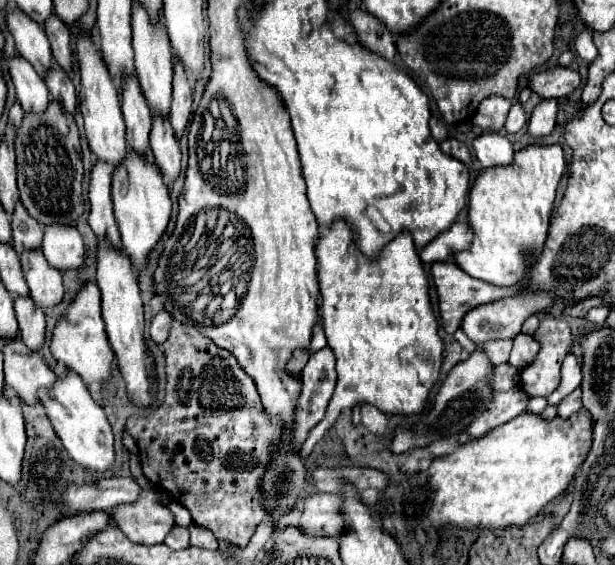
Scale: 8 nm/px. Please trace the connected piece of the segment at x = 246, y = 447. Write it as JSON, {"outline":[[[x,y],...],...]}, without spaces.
{"outline":[[[177,324],[171,328],[169,332],[169,338],[165,340],[163,344],[163,352],[165,352],[165,358],[167,358],[167,390],[165,390],[165,400],[161,406],[153,408],[147,416],[131,416],[127,420],[127,432],[135,438],[137,442],[137,448],[139,448],[139,458],[141,458],[141,468],[143,468],[143,474],[149,478],[151,484],[155,484],[157,488],[163,488],[167,490],[175,502],[183,504],[191,516],[193,516],[193,522],[199,524],[199,526],[205,526],[209,528],[217,540],[227,540],[239,548],[245,548],[257,528],[257,524],[263,520],[263,504],[261,504],[261,488],[259,488],[259,482],[261,482],[261,476],[265,472],[265,466],[269,462],[269,456],[271,456],[271,448],[273,444],[277,444],[277,440],[281,438],[281,420],[279,418],[269,418],[263,410],[263,404],[259,400],[259,394],[257,394],[257,388],[255,388],[255,382],[241,370],[241,366],[237,364],[237,360],[231,356],[231,352],[219,348],[217,344],[213,344],[213,340],[209,340],[207,336],[203,336],[195,326],[191,324]]]}

